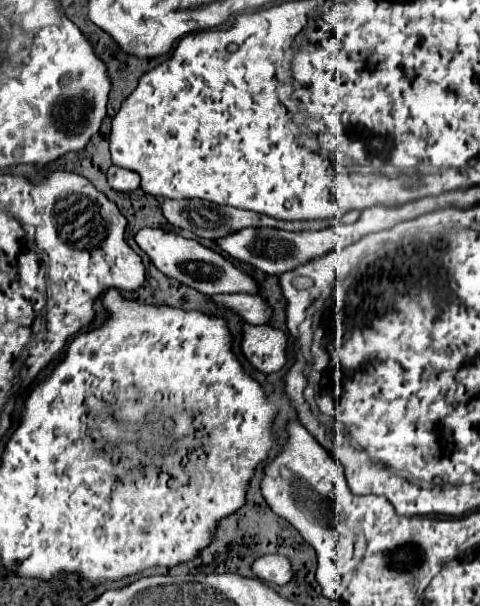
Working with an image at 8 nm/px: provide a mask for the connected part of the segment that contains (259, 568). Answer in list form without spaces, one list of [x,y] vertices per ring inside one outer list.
[[[266,554],[254,560],[252,572],[256,578],[270,584],[286,584],[292,578],[292,566],[288,558],[278,554]]]

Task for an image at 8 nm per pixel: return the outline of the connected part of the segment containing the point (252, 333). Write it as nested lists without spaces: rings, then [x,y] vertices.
[[[242,326],[242,352],[250,364],[264,372],[276,372],[286,364],[286,336],[270,326]]]

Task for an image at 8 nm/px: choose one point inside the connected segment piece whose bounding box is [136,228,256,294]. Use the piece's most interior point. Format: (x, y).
(186, 261)

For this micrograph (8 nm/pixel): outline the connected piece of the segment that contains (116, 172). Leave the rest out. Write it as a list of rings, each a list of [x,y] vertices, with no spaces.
[[[110,166],[108,168],[108,184],[118,192],[132,192],[140,186],[140,176],[132,170]]]

